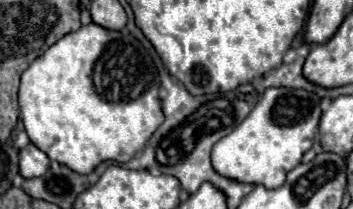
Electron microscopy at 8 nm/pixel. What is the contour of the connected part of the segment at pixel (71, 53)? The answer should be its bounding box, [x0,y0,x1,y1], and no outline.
[18,23,164,173]

